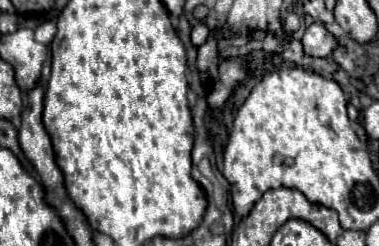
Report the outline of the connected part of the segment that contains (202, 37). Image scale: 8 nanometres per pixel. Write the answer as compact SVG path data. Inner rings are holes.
M198 23L194 29L191 30L191 42L194 43L194 47L200 47L208 41L210 37L210 29L206 23Z

